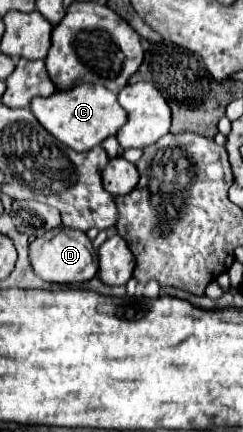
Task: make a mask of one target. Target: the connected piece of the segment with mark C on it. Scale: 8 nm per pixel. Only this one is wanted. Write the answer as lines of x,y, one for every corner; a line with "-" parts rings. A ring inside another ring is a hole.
89,83
77,85
67,91
55,91
51,97
35,97
31,101
31,111
55,139
75,151
93,149
107,137
115,135
127,123
127,113
117,103
117,95
109,93
109,89
101,85

